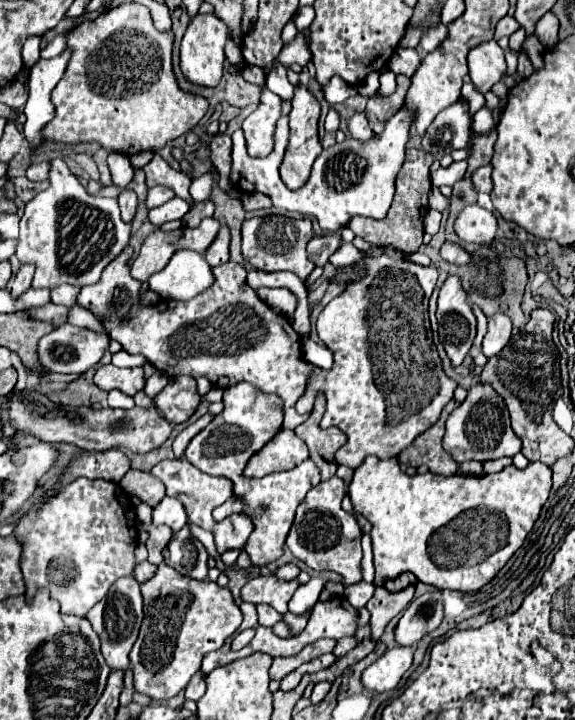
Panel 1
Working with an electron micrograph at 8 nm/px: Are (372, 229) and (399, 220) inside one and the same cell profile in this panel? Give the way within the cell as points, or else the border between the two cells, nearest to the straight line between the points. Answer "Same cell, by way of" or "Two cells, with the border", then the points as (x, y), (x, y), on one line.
Same cell, by way of (385, 226)

